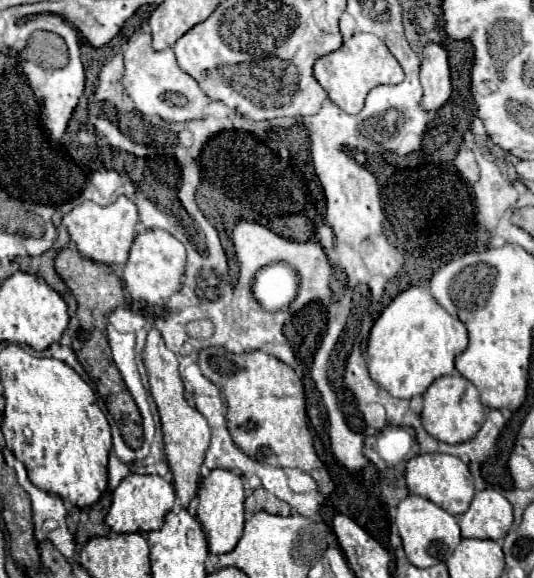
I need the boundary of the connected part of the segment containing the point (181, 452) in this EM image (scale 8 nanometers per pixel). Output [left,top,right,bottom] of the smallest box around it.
[142,328,210,508]

